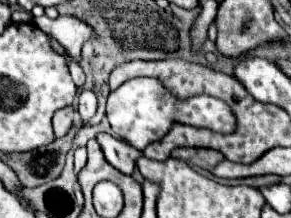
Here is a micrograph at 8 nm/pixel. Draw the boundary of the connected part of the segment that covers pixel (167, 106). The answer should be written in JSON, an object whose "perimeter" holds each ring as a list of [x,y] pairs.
{"perimeter":[[[132,78],[120,88],[112,90],[106,104],[106,118],[112,126],[112,132],[128,144],[132,144],[136,150],[144,150],[148,144],[162,140],[170,132],[174,122],[196,128],[208,128],[220,134],[236,132],[236,116],[224,100],[214,98],[210,94],[180,100],[154,78]]]}

